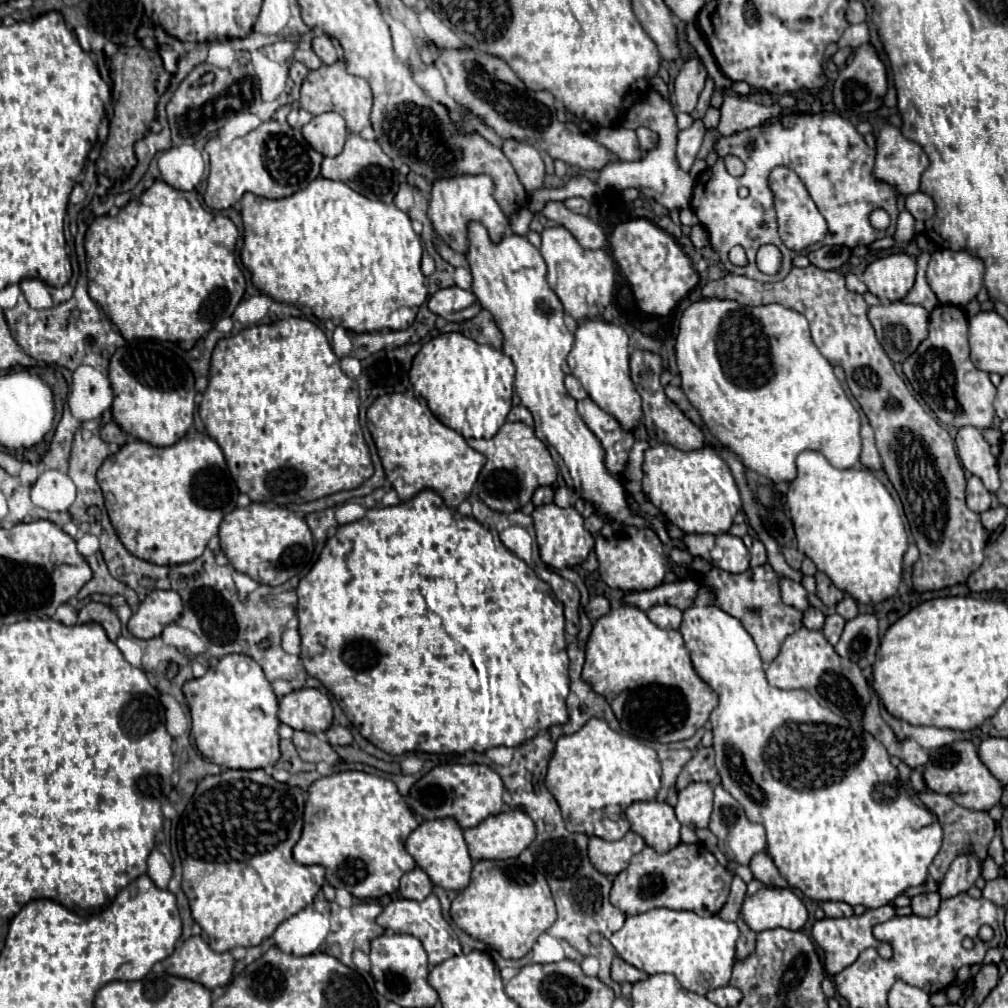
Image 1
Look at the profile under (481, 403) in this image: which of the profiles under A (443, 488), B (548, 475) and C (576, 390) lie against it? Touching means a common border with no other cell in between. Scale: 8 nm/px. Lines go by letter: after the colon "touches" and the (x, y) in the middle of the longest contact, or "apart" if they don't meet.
A: touches (437, 416)
B: touches (488, 438)
C: apart

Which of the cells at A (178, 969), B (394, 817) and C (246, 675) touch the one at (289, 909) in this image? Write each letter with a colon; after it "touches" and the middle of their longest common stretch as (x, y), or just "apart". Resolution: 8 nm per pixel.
A: touches (211, 947)
B: touches (299, 839)
C: touches (246, 768)

